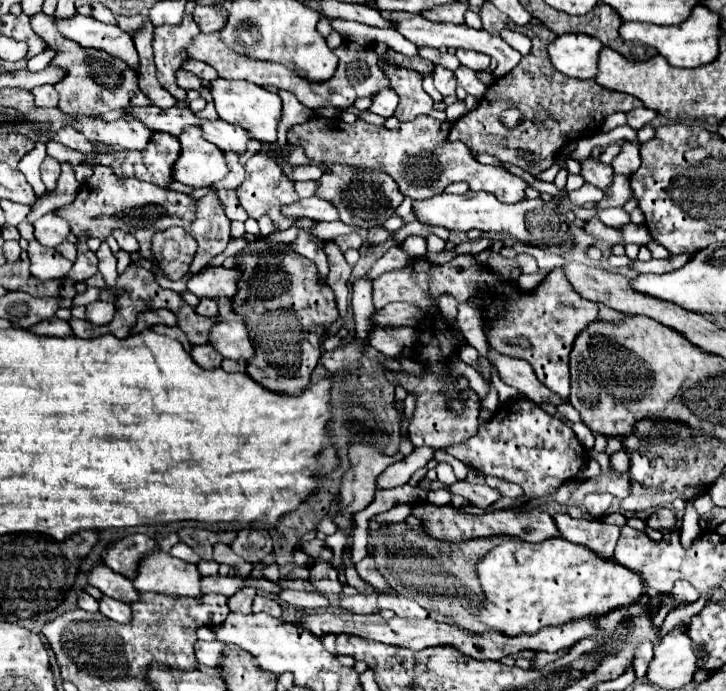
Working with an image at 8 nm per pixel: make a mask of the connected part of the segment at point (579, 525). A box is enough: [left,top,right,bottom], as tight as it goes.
[553,514,587,546]

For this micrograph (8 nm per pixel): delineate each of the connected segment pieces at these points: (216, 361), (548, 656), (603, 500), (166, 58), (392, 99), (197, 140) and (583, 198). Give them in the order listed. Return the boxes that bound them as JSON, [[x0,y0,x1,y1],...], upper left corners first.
[[191,344,223,370],[535,648,569,669],[585,492,613,516],[153,14,199,100],[369,90,399,118],[173,128,229,188],[569,184,603,206]]

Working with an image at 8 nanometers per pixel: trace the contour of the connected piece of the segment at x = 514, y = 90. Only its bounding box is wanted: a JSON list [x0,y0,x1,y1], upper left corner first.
[449,2,643,174]

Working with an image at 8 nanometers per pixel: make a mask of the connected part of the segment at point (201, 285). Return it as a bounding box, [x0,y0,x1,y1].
[187,266,241,298]

